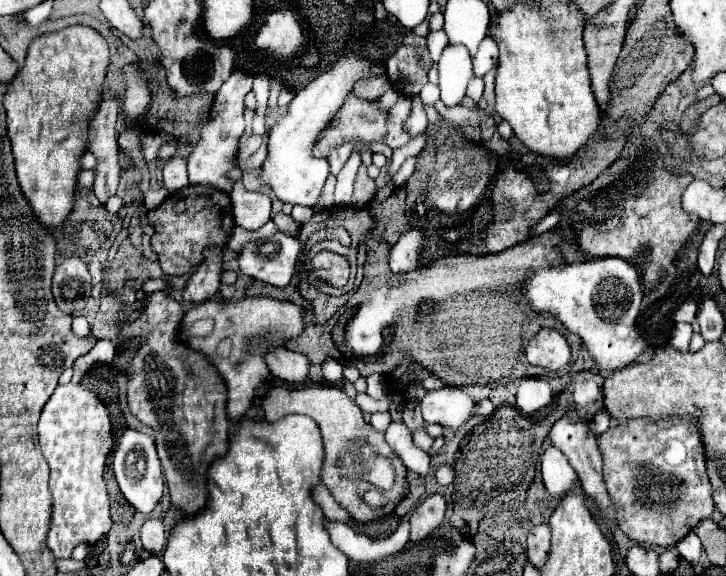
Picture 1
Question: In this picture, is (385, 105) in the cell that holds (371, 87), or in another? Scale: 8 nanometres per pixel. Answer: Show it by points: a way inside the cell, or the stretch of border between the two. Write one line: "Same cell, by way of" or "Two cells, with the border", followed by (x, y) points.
Two cells, with the border (376, 101), (393, 87)

